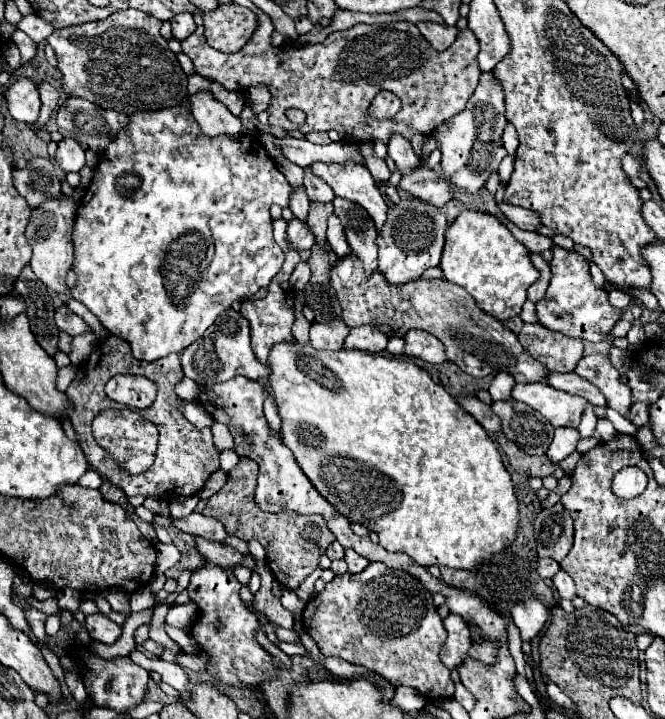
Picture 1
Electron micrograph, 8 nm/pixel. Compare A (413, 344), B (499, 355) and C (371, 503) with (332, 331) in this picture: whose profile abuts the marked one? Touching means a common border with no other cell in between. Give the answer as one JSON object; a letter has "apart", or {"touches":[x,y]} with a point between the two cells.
{"A":"apart","B":{"touches":[346,323]},"C":{"touches":[324,350]}}

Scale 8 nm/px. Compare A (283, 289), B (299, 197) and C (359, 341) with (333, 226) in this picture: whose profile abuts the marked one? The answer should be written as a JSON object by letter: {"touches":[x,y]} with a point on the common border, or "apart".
{"A":"apart","B":"apart","C":"apart"}

